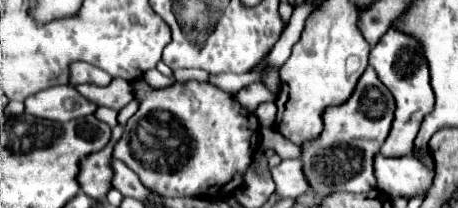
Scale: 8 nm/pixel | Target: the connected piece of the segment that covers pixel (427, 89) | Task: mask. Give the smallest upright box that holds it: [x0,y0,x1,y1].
[369,28,435,158]

